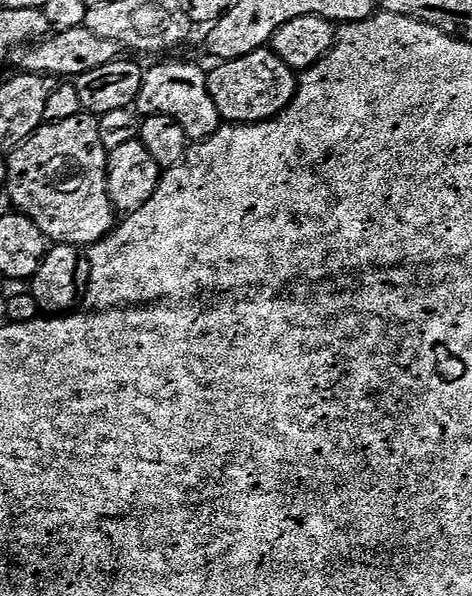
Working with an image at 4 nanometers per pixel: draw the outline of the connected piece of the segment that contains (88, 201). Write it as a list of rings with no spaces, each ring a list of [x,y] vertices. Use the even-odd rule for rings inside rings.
[[[81,114],[74,118],[66,118],[66,122],[57,124],[43,123],[40,129],[11,149],[7,157],[8,183],[6,191],[12,204],[21,216],[28,216],[42,230],[49,241],[58,244],[75,244],[91,246],[108,235],[118,223],[118,213],[110,202],[110,194],[106,186],[108,173],[108,154],[99,137],[99,119],[91,114]]]

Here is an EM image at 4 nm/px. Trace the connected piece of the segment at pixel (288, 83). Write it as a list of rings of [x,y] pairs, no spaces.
[[[265,46],[246,54],[242,58],[225,60],[215,65],[216,69],[208,72],[208,89],[210,98],[214,98],[214,106],[218,106],[218,114],[221,121],[229,125],[234,124],[260,124],[264,120],[273,120],[279,112],[284,112],[290,106],[290,102],[296,97],[297,73],[271,47]]]

